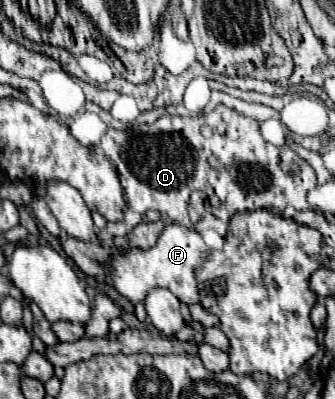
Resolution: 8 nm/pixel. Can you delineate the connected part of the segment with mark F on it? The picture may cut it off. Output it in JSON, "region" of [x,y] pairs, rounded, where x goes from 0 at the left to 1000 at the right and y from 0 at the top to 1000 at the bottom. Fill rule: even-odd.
{"region":[[[504,559],[451,624],[415,624],[415,619],[367,624],[361,634],[343,634],[325,654],[313,654],[319,669],[313,699],[397,764],[427,754],[457,719],[493,719],[516,729],[534,744],[534,754],[570,764],[594,754],[582,674],[606,659],[612,639],[618,639],[618,614],[606,609],[600,589],[582,574],[546,574],[528,559]]]}

